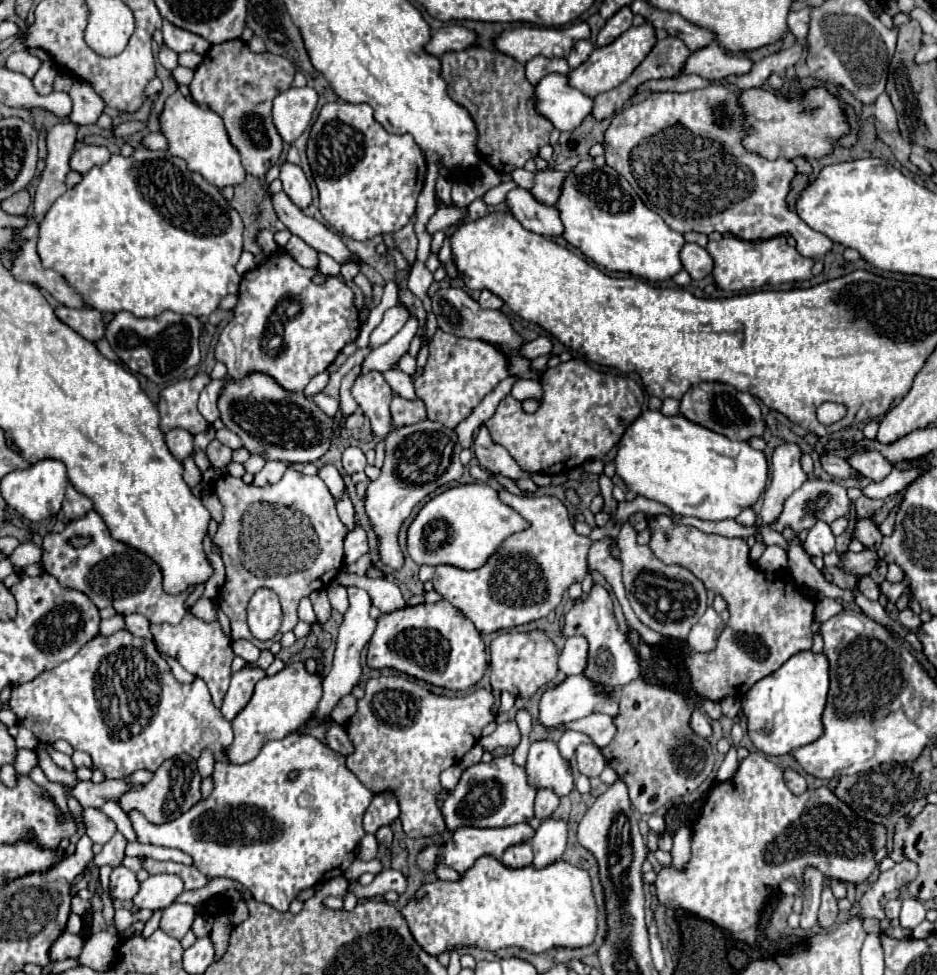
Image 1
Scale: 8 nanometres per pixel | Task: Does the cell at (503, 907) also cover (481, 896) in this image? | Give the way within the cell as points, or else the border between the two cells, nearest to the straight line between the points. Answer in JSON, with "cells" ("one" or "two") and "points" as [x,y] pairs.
{"cells":"one","points":[[493,899]]}

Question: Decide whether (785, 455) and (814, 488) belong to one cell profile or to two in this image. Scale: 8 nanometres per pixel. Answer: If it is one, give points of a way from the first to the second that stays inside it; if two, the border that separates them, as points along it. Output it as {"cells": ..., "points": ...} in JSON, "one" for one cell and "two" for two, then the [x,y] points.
{"cells":"two","points":[[770,527],[772,522],[775,522],[776,518],[779,518],[783,512],[784,502],[808,480]]}

